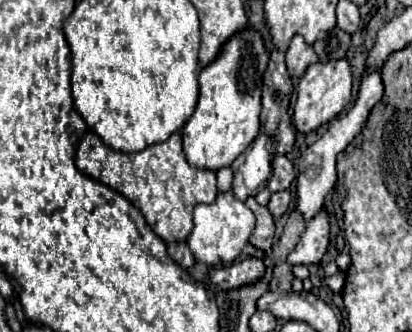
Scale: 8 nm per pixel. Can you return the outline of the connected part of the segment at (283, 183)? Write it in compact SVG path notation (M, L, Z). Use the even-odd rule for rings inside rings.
M279 156L273 160L273 176L267 184L267 188L271 192L279 192L279 190L289 190L291 182L295 180L295 170L291 160L287 160L285 156Z

